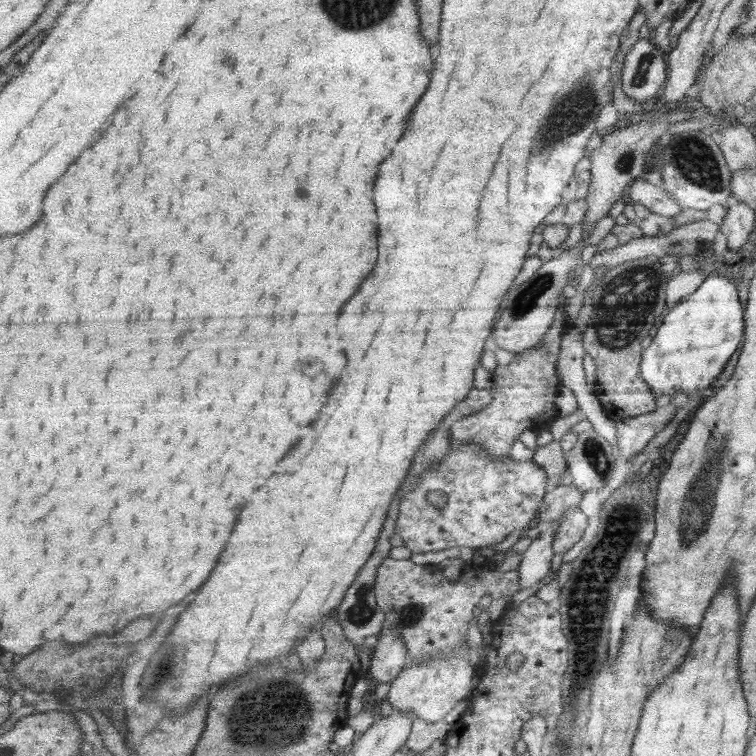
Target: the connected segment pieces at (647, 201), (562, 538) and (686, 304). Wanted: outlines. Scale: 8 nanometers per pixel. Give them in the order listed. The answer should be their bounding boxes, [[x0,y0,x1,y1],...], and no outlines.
[[625,178,683,219],[555,506,588,554],[639,275,744,396]]

